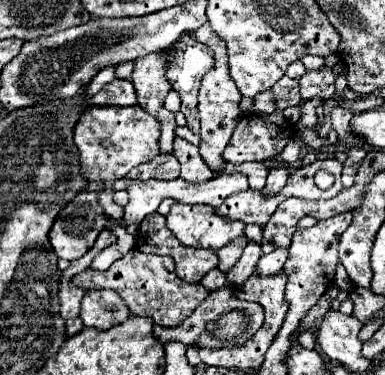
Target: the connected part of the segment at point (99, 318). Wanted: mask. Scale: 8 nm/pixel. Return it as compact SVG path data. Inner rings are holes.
M90 289L82 299L80 319L86 327L110 329L130 317L130 309L124 299L110 289Z

